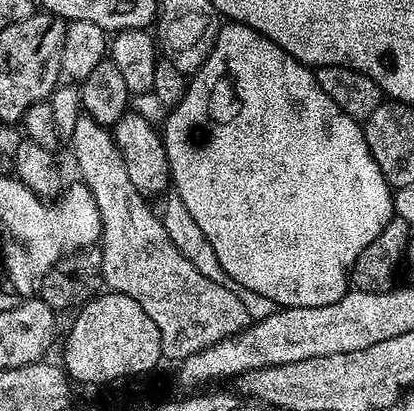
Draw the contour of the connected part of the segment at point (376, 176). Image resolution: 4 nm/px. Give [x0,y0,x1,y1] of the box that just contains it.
[161,22,394,308]

